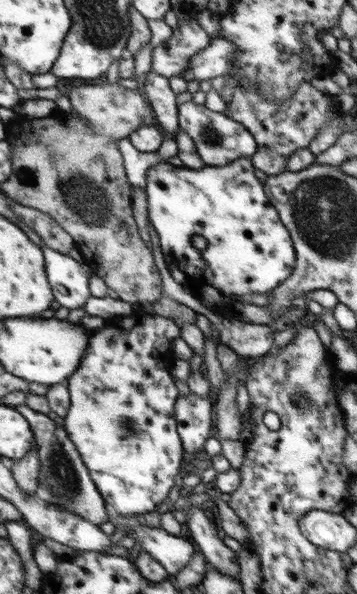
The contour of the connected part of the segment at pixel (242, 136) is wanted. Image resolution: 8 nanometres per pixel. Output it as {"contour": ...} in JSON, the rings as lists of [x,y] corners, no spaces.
{"contour":[[[192,101],[176,105],[177,124],[195,146],[197,155],[207,166],[224,166],[237,158],[251,158],[257,148],[247,129],[226,117],[225,114],[211,111],[204,105],[195,105]]]}

